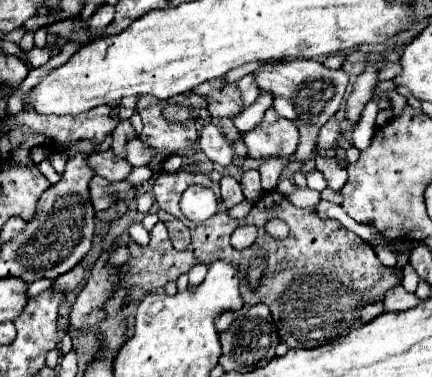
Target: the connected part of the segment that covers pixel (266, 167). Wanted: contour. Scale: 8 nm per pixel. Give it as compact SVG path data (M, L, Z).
M270 157L270 159L266 159L266 161L264 161L264 165L260 167L260 175L262 175L262 189L264 189L264 191L274 191L274 189L276 189L282 169L284 169L282 159Z

